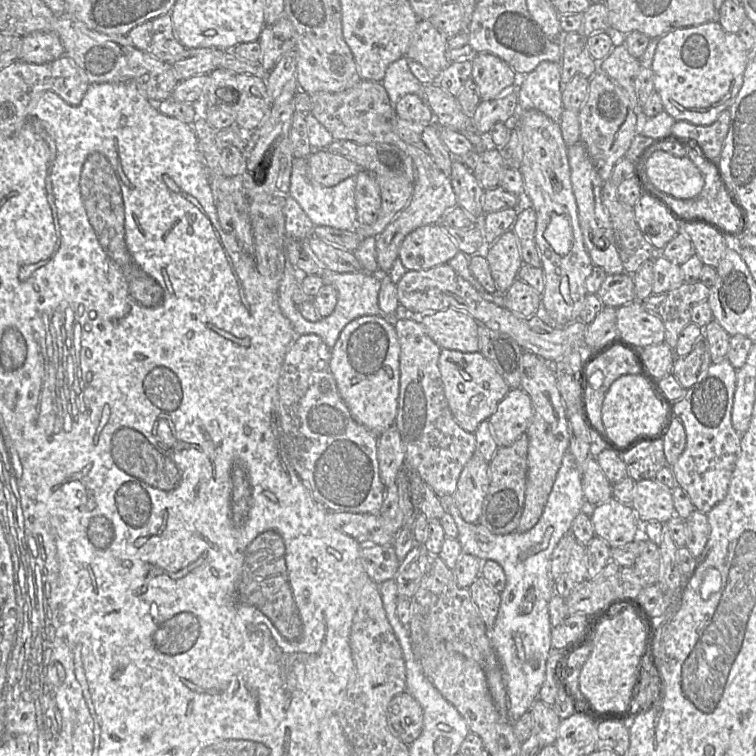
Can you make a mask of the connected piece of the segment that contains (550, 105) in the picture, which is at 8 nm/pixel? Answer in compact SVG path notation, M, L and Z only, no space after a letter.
M543 61L533 71L522 76L518 88L518 110L536 109L555 122L560 122L563 110L561 63Z

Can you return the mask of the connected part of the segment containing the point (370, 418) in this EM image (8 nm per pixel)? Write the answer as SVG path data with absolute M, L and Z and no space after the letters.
M382 315L362 316L348 323L331 349L330 369L342 400L358 423L376 435L394 426L399 397L400 345L393 320Z

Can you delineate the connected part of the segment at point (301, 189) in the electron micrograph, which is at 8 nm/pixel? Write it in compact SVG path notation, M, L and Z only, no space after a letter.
M294 158L292 161L289 196L300 205L314 227L327 226L340 230L353 230L358 225L355 205L355 182L355 177L349 177L336 186L322 187L309 180L308 159Z

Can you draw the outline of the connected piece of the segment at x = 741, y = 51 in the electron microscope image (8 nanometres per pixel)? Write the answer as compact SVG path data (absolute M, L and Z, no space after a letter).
M717 21L676 29L660 37L651 69L655 92L662 100L664 111L676 121L700 126L713 124L720 113L734 103L742 87L748 51L737 34L725 31Z

